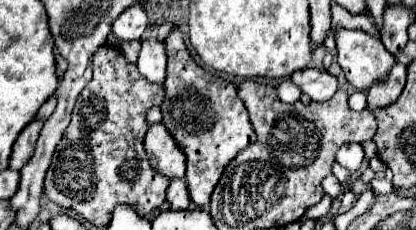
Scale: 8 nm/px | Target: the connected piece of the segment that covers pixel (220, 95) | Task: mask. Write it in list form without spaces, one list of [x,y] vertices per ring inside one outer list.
[[[173,29],[169,33],[169,37],[165,39],[165,49],[167,49],[167,79],[163,83],[165,85],[165,99],[159,105],[161,115],[163,115],[161,123],[173,135],[175,143],[179,143],[181,151],[185,151],[185,157],[187,157],[185,181],[187,181],[189,197],[191,197],[193,205],[203,207],[209,203],[209,197],[211,197],[215,185],[219,183],[229,161],[233,161],[245,147],[255,143],[255,131],[249,123],[249,115],[245,111],[245,105],[241,103],[241,99],[237,95],[237,87],[233,83],[227,83],[221,77],[207,73],[203,67],[199,67],[193,61],[193,57],[189,55],[185,41],[183,41],[183,33],[179,29]]]

